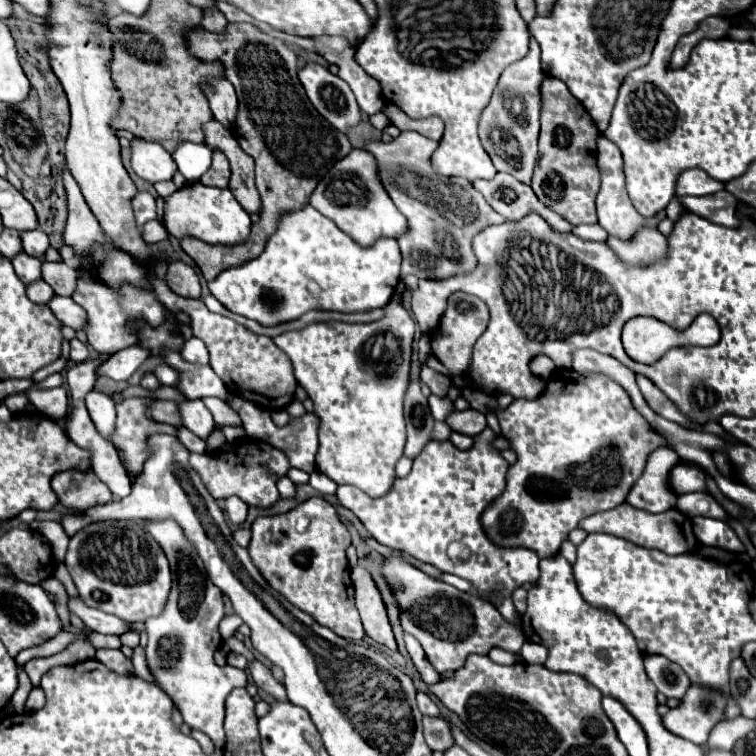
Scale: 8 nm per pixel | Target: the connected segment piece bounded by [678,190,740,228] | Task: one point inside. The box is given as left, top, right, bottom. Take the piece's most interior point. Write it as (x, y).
(720, 208)

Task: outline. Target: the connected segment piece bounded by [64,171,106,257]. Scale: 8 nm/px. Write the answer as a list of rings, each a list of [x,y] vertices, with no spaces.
[[[64,173],[64,187],[68,193],[68,223],[64,231],[64,243],[76,249],[76,257],[84,257],[90,253],[92,243],[106,241],[94,213],[86,205],[80,187],[72,179],[72,175]]]

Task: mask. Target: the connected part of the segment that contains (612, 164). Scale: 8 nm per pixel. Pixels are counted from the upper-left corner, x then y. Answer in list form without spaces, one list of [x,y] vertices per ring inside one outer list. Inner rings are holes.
[[[604,135],[598,137],[598,167],[602,173],[602,185],[596,197],[596,207],[598,207],[598,223],[600,227],[606,229],[608,235],[616,235],[622,241],[630,241],[636,237],[640,227],[658,227],[658,223],[662,219],[666,219],[666,211],[658,211],[652,217],[644,217],[636,211],[636,207],[632,205],[628,191],[626,191],[626,175],[624,175],[624,163],[622,163],[622,153],[620,149],[608,141]]]

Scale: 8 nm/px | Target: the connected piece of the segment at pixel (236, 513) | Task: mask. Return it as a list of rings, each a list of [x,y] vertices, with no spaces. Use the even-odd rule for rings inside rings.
[[[228,497],[224,511],[234,525],[242,525],[246,521],[246,515],[248,515],[248,505],[240,497]]]

